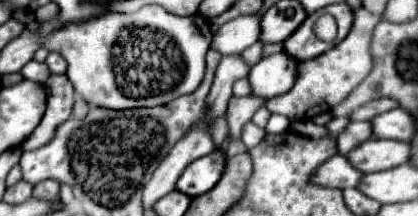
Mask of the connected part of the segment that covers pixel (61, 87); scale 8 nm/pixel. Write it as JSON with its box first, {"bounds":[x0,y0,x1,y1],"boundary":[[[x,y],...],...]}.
{"bounds":[22,75,74,151],"boundary":[[[50,75],[48,81],[44,83],[44,87],[46,87],[46,95],[48,95],[46,113],[44,113],[40,125],[34,129],[34,133],[22,143],[24,151],[46,145],[52,139],[54,129],[60,123],[64,123],[72,113],[74,89],[66,75]]]}

